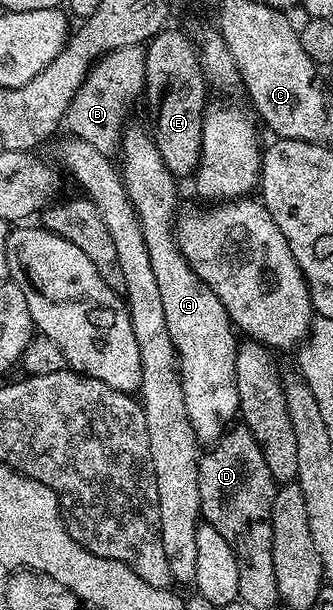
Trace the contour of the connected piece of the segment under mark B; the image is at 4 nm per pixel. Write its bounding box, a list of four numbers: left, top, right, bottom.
[64,47,146,157]

